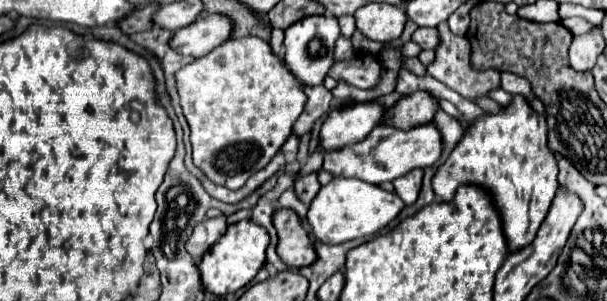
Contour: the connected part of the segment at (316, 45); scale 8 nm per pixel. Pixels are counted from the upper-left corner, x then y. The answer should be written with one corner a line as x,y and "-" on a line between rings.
307,16
305,20
299,20
297,24
289,26
285,30
285,60
289,72
293,72
293,76
297,76
303,84
323,84
323,78
333,64
333,48
337,38
339,24
333,16

